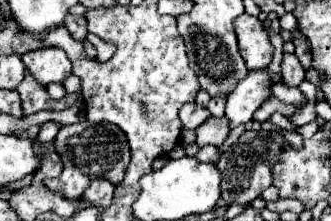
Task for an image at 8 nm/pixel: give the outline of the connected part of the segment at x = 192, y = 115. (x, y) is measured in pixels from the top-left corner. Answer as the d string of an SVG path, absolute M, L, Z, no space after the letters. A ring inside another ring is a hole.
M186 103L180 109L180 121L184 129L196 129L210 117L210 111L198 103Z

